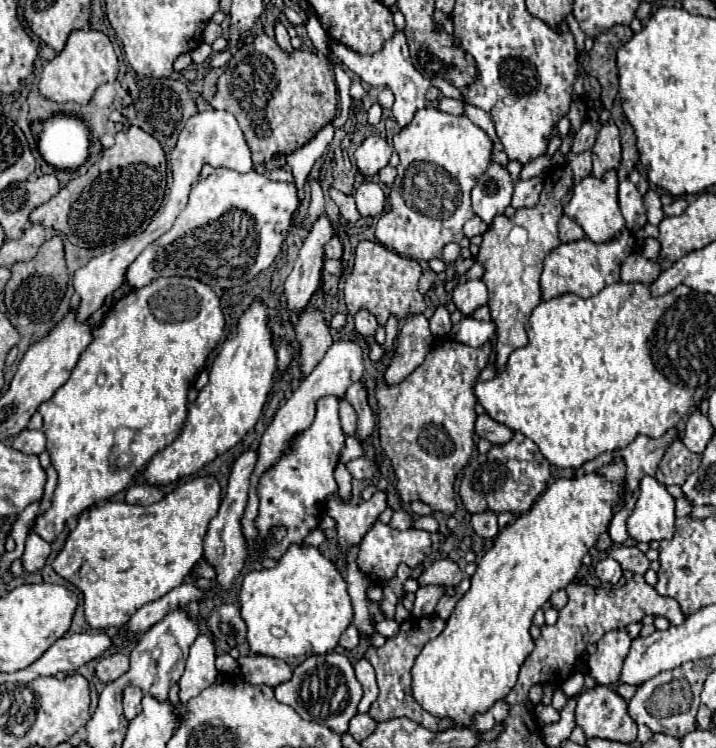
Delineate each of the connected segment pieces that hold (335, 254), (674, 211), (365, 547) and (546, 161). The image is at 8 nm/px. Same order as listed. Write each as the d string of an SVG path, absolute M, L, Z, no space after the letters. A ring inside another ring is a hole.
M333 235L333 237L327 241L327 245L325 245L325 257L327 257L327 259L341 259L341 255L343 255L343 245L341 245L339 237Z
M681 197L676 198L671 204L663 206L663 212L666 216L681 215L687 208L688 203Z
M375 523L359 545L357 561L361 571L365 571L371 577L371 581L377 581L377 579L389 579L395 573L399 563L407 563L409 567L421 565L429 553L431 553L431 533L419 531L419 529L399 531L399 529L391 529L389 525Z
M543 155L543 157L537 157L537 159L533 159L529 165L527 165L527 169L523 167L521 169L521 173L519 173L519 179L531 179L531 177L541 177L541 175L545 175L547 173L547 169L551 167L551 157L547 157L547 155Z

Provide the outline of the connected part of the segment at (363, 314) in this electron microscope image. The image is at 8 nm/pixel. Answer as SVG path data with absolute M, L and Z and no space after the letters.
M359 309L353 317L355 321L355 329L363 335L363 337L369 337L369 335L375 335L375 329L377 329L377 319L371 311L367 309Z

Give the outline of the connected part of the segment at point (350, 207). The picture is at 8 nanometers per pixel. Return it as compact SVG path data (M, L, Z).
M331 189L331 197L333 201L339 205L341 209L341 217L347 221L347 223L357 223L359 221L359 213L357 213L357 207L355 207L355 199L351 195L345 195L337 189Z

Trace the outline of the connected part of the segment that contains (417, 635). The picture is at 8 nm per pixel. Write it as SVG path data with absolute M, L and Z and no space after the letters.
M423 617L423 619L411 619L411 621L407 619L401 623L401 631L395 637L389 637L383 647L373 647L373 645L367 647L365 659L373 665L373 669L377 673L377 683L379 683L379 697L369 709L369 715L377 723L389 721L393 717L409 717L409 719L417 721L419 725L433 731L433 719L439 719L439 717L433 717L415 701L415 697L411 693L411 667L413 667L417 655L421 653L421 649L425 647L425 643L431 641L433 637L437 637L445 629L445 625L447 623L439 617Z

